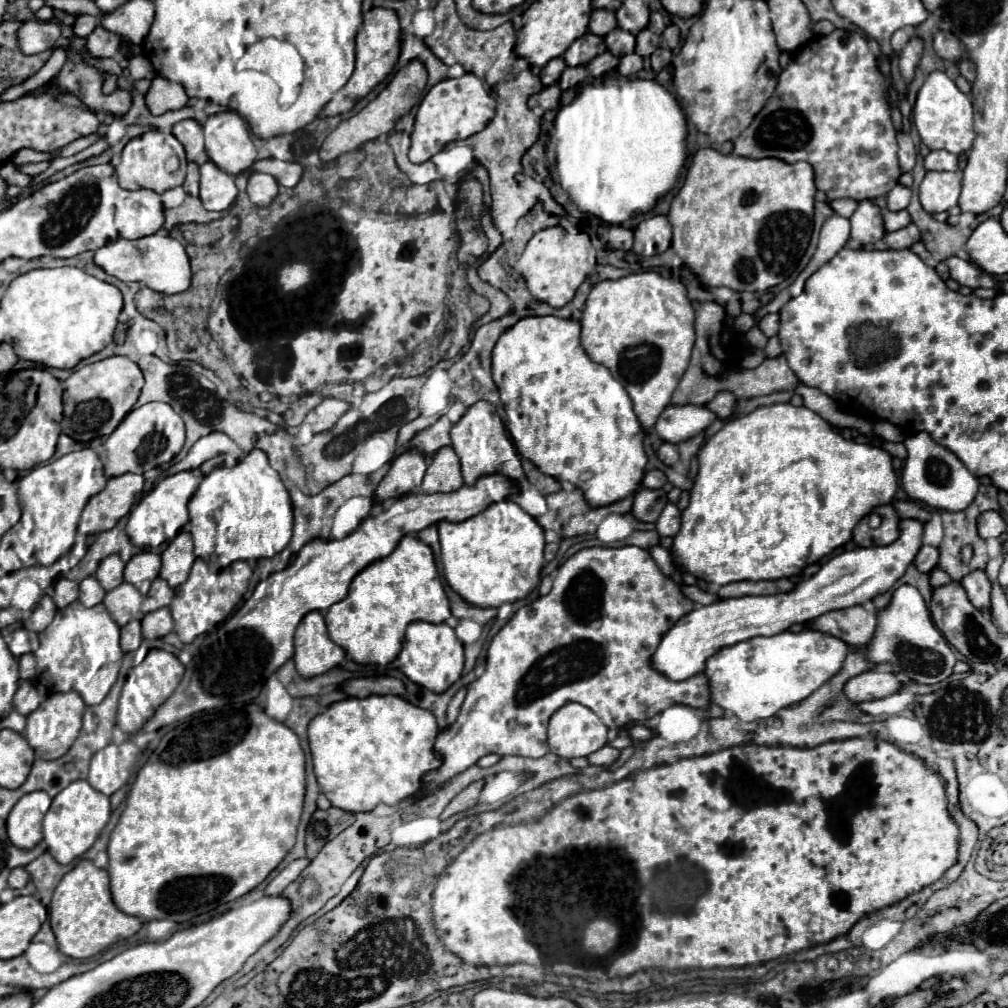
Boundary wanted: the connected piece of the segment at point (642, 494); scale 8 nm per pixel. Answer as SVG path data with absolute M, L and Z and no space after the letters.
M638 489L634 495L634 505L632 505L632 515L638 521L644 523L654 523L658 519L658 515L662 513L664 505L668 503L668 497L662 489Z

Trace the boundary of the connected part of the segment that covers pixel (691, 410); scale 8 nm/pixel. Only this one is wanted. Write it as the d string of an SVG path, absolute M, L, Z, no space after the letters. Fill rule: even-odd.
M668 405L655 424L654 432L668 443L680 443L706 431L714 421L714 413L708 407L698 405Z

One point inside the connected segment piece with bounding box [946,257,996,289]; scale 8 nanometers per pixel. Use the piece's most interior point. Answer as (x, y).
(963, 271)

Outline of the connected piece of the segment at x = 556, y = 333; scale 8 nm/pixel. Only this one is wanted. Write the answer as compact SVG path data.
M526 317L526 319L520 319L514 327L506 329L500 335L500 339L492 351L492 377L494 377L494 383L500 391L500 399L504 403L506 415L508 415L508 431L510 431L510 437L514 441L518 453L522 457L530 459L542 473L552 475L560 481L564 479L564 481L576 483L584 491L584 497L588 497L588 501L592 501L592 505L608 505L608 501L620 501L620 499L628 497L628 493L634 493L640 487L640 481L644 477L644 467L648 461L646 453L644 453L644 445L642 445L642 439L644 439L642 425L640 425L636 413L632 411L632 401L630 401L626 389L612 377L612 373L604 365L594 363L586 355L586 351L582 349L582 345L580 345L580 321L560 319L560 317Z

